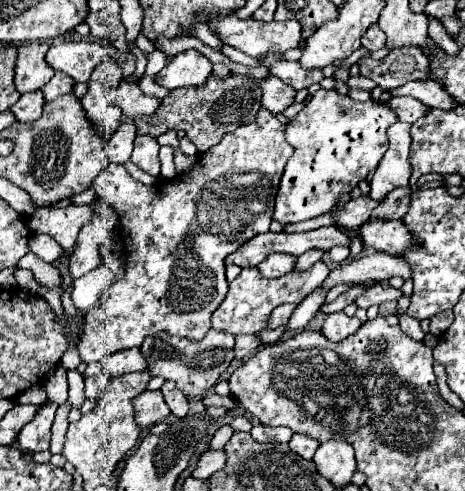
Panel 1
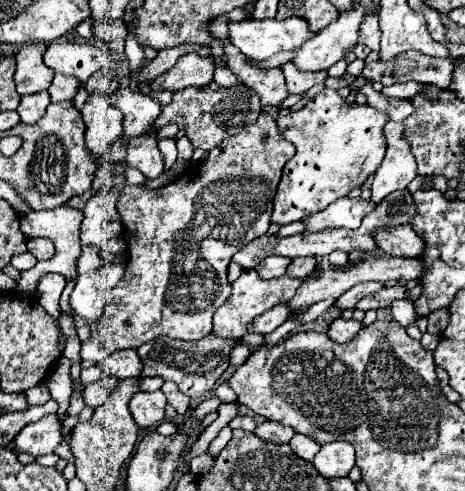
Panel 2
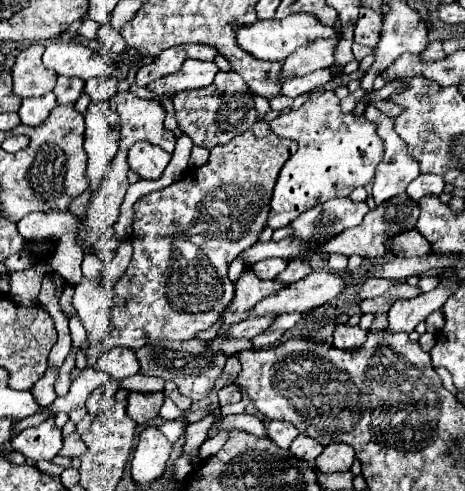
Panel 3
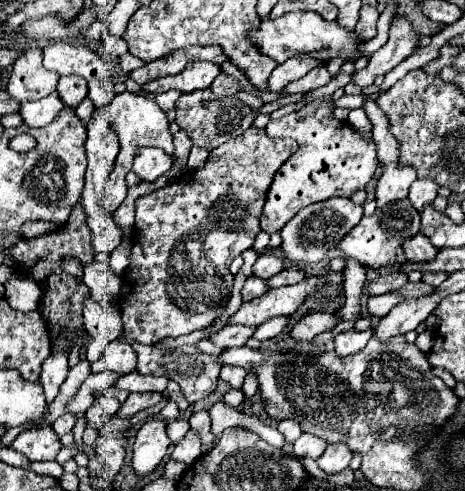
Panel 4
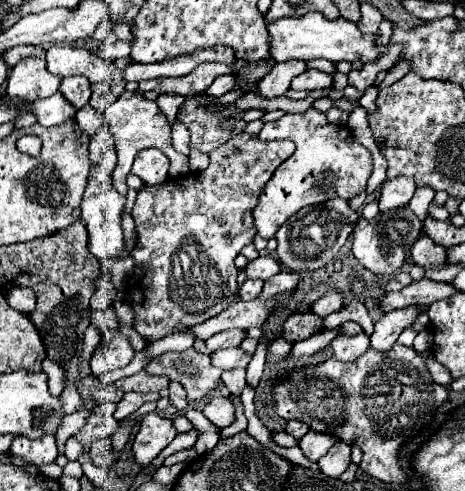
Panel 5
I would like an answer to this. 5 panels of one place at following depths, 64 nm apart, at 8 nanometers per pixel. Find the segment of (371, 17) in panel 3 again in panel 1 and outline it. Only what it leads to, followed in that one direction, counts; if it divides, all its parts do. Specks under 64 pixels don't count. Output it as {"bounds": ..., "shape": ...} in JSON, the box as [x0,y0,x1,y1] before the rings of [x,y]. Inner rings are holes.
{"bounds":[362,24,386,52],"shape":[[[376,24],[370,26],[368,32],[362,36],[362,46],[364,46],[366,50],[370,50],[370,52],[384,48],[384,46],[386,46],[386,36],[384,36],[384,32],[382,32]]]}

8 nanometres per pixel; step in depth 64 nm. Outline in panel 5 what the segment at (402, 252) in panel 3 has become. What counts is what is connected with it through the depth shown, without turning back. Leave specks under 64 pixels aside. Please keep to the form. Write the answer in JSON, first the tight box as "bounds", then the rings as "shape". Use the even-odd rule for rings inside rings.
{"bounds":[410,236,446,268],"shape":[[[420,236],[410,248],[410,260],[422,268],[446,268],[446,248],[432,244],[428,236]]]}

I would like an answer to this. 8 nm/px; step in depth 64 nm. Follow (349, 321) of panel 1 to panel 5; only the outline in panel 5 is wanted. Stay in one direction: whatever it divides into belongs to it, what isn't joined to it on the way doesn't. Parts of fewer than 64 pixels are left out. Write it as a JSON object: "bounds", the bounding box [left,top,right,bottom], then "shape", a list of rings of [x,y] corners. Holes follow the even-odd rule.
{"bounds":[332,332,368,362],"shape":[[[360,332],[356,336],[346,336],[346,334],[340,334],[338,338],[332,340],[332,350],[334,350],[334,356],[342,362],[348,362],[348,360],[354,360],[358,356],[362,356],[366,350],[368,350],[368,334]]]}

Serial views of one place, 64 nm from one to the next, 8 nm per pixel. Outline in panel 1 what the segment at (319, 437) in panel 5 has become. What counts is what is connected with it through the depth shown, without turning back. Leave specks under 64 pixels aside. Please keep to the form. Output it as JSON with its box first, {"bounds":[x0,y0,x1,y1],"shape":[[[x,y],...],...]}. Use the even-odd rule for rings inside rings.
{"bounds":[290,434,318,460],"shape":[[[294,434],[292,440],[290,440],[290,448],[292,448],[292,452],[296,452],[302,458],[310,460],[314,456],[316,448],[318,448],[318,442],[314,438],[306,436],[306,434]]]}

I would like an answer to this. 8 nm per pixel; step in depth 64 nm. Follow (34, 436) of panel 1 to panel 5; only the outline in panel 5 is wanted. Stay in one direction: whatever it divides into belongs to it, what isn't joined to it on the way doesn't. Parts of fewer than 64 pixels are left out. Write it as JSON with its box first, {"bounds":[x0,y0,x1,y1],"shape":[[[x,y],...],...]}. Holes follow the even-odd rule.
{"bounds":[10,434,58,466],"shape":[[[44,434],[36,440],[28,440],[26,436],[16,436],[12,446],[10,446],[10,452],[24,458],[30,464],[36,464],[36,466],[50,464],[58,456],[56,438],[50,436],[50,434]]]}

